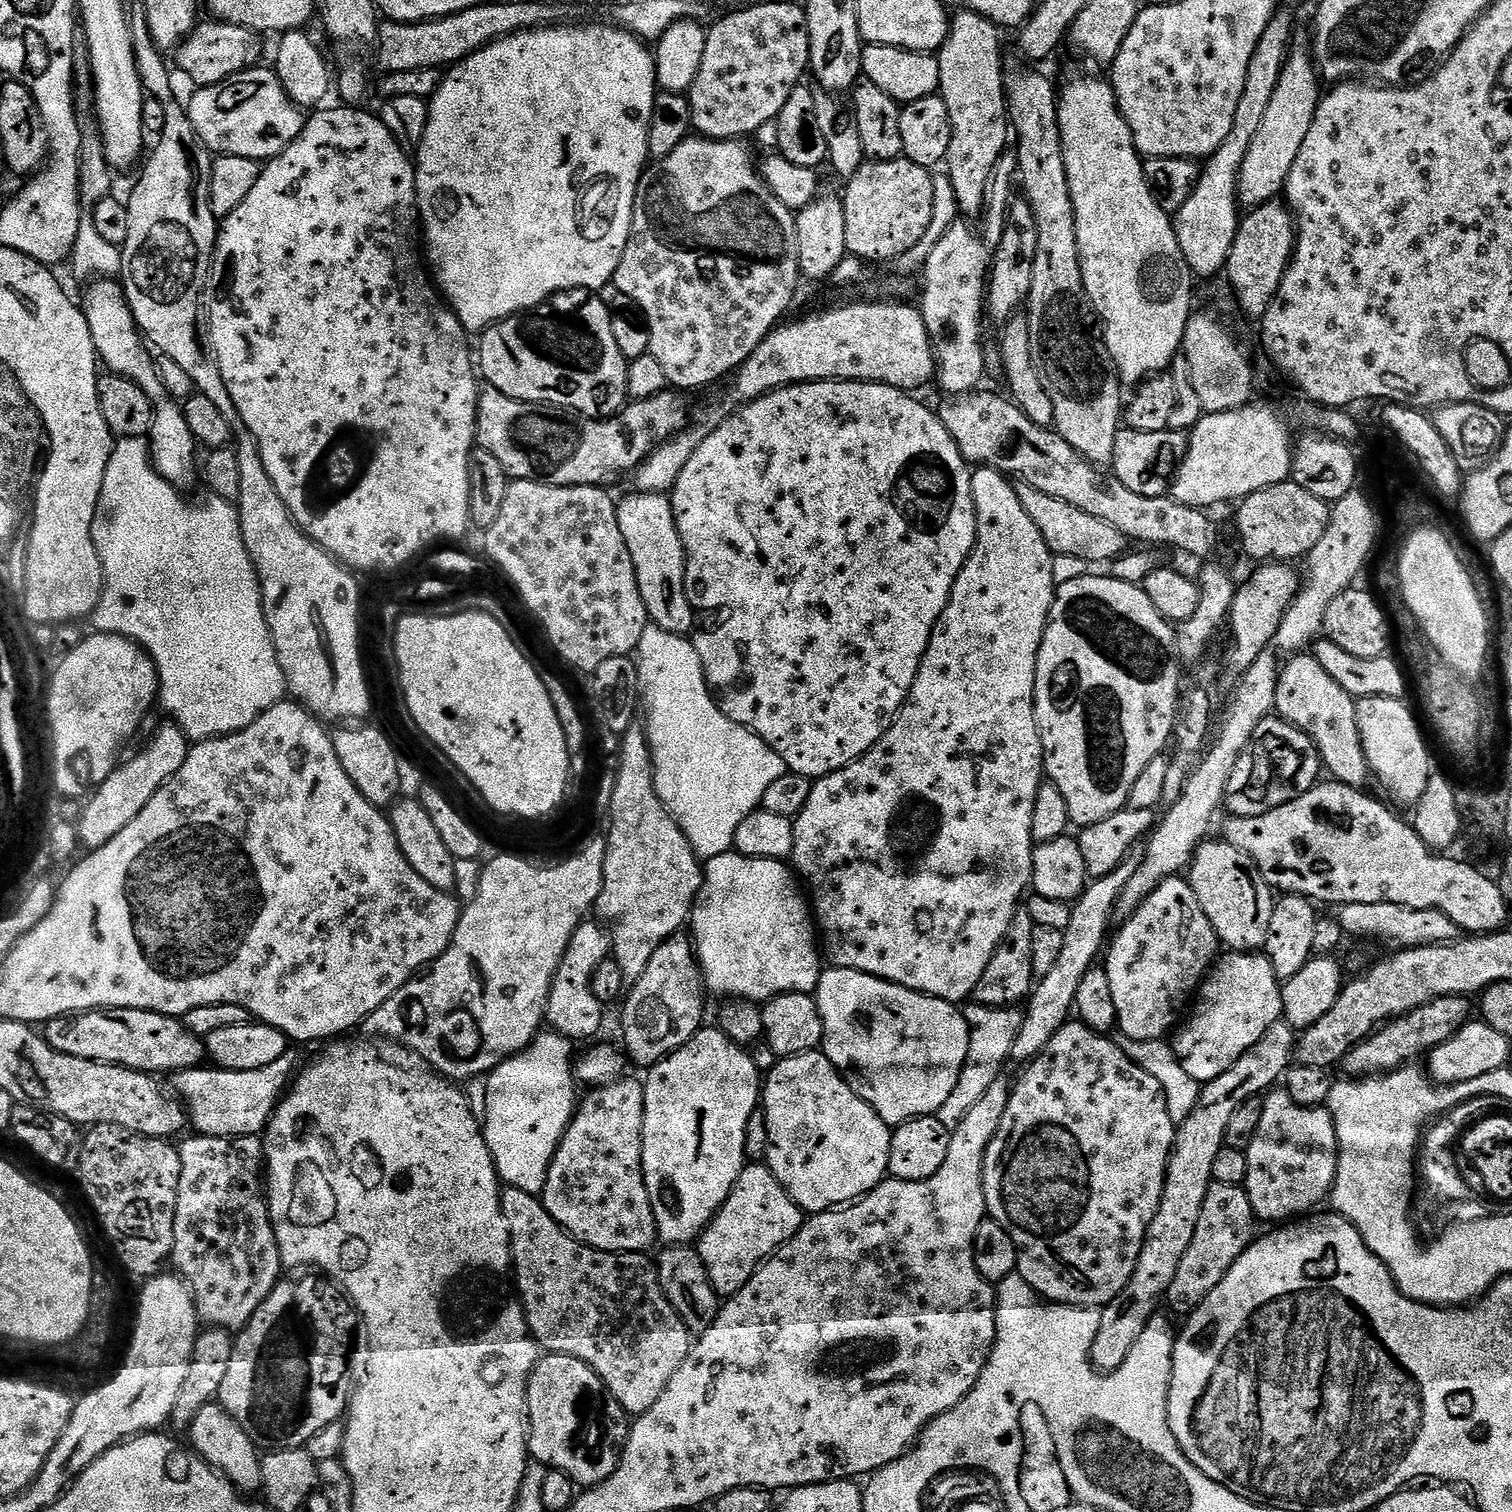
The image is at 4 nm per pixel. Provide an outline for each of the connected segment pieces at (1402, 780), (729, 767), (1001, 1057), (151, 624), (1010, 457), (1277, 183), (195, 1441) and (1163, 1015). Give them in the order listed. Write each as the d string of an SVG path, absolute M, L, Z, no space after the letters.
M1366 696L1356 700L1356 717L1369 773L1388 791L1389 801L1414 806L1422 798L1422 790L1426 790L1426 782L1434 774L1434 768L1428 761L1424 736L1404 703L1403 699Z
M650 626L642 634L642 638L638 642L634 653L636 669L640 675L640 686L642 689L642 708L648 711L648 724L646 723L646 731L648 733L648 745L652 748L652 773L654 774L654 786L658 798L666 806L666 810L676 819L678 826L682 830L682 834L686 834L686 838L690 842L690 846L701 861L707 862L713 860L716 856L721 856L723 852L729 851L734 845L734 834L738 830L738 826L742 822L746 822L746 818L751 812L757 811L764 803L764 795L766 790L778 778L782 778L786 771L782 758L778 758L778 754L774 754L774 750L762 738L758 738L749 728L743 728L738 722L734 722L726 714L722 714L722 710L715 702L715 699L709 689L708 681L704 678L704 663L700 660L700 655L696 649L695 643L688 636L679 636L678 634L670 634L670 630L662 630L655 626Z
M975 1002L969 1003L963 1009L964 1017L970 1030L970 1050L966 1054L966 1062L962 1066L962 1074L958 1074L958 1086L954 1086L954 1094L942 1102L938 1113L942 1126L955 1130L966 1118L970 1106L982 1098L982 1094L1002 1075L1004 1063L1009 1063L1014 1050L1014 1038L1018 1038L1018 1030L1024 1021L1024 1013L1019 1007L991 1008Z
M120 438L113 443L110 462L106 462L106 474L102 478L102 490L98 497L98 515L96 521L92 523L92 540L96 543L98 558L104 571L104 589L98 606L91 614L90 623L93 624L91 627L95 631L125 636L147 652L160 679L159 707L164 707L172 715L169 716L171 723L177 724L188 736L189 741L199 742L215 736L225 736L250 726L250 722L254 722L263 712L270 710L270 706L279 704L285 699L286 685L282 666L272 645L272 635L264 617L264 598L260 594L260 579L240 533L239 511L229 501L215 498L209 499L208 508L195 508L180 496L183 495L166 483L152 467L152 454L147 439Z
M984 391L953 396L938 408L940 421L969 465L997 468L1009 478L1034 486L1042 494L1050 494L1050 498L1062 498L1062 502L1070 502L1070 506L1078 506L1078 510L1110 522L1129 541L1165 544L1188 556L1208 556L1215 550L1216 528L1207 511L1180 504L1171 495L1142 498L1142 494L1126 490L1115 475L1103 476L1100 473L1103 471L1080 456L1059 432L1030 422L1007 395L995 396Z
M1293 47L1278 78L1274 98L1270 98L1270 106L1262 118L1262 126L1258 126L1258 134L1254 134L1254 142L1250 142L1250 150L1246 150L1240 175L1236 178L1236 194L1241 205L1248 204L1247 207L1253 209L1268 200L1277 199L1283 193L1290 166L1294 166L1294 158L1298 158L1302 142L1306 142L1310 122L1314 122L1316 107L1321 102L1320 84L1322 77L1309 49Z
M219 1402L204 1404L202 1410L198 1410L198 1414L194 1414L194 1422L187 1428L186 1436L192 1439L191 1447L196 1455L215 1468L221 1476L226 1476L241 1493L256 1494L263 1489L262 1466L260 1465L261 1449L250 1438L250 1434L246 1434L246 1430L242 1430L240 1423Z
M1171 876L1169 880L1159 884L1141 902L1136 913L1119 927L1117 932L1115 929L1107 945L1106 959L1102 964L1104 972L1110 978L1110 991L1114 994L1119 1035L1131 1040L1158 1040L1167 1037L1177 1027L1181 1019L1180 1011L1189 1007L1204 977L1208 975L1209 968L1217 959L1218 941L1214 926L1210 926L1210 918L1202 914L1202 906L1198 906L1198 898L1194 898L1194 890L1187 879Z

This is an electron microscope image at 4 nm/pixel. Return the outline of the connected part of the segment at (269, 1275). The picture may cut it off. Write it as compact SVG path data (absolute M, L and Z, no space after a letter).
M192 1134L185 1144L179 1145L179 1150L182 1158L182 1178L178 1182L178 1206L174 1214L174 1246L172 1247L170 1264L177 1268L173 1269L186 1281L187 1287L192 1293L192 1300L196 1304L197 1317L205 1325L213 1328L226 1328L229 1332L236 1334L240 1329L245 1328L250 1322L250 1318L254 1318L258 1306L262 1306L262 1302L266 1302L268 1295L273 1292L282 1279L280 1251L272 1229L272 1219L268 1217L266 1184L262 1179L262 1173L266 1168L264 1145L260 1136L201 1136Z

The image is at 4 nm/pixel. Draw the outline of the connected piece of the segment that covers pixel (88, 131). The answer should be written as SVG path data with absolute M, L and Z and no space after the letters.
M79 107L76 112L78 118L78 132L82 137L82 150L79 151L79 172L80 172L80 216L78 235L75 238L74 250L70 257L70 265L74 276L78 280L89 281L97 276L114 276L121 268L120 248L108 242L95 229L93 208L94 206L109 197L112 188L112 169L105 158L105 146L102 142L100 123L93 107Z

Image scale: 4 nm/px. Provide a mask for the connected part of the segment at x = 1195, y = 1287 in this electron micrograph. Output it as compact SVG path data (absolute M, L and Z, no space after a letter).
M1213 1182L1208 1187L1206 1202L1202 1202L1202 1214L1198 1218L1194 1238L1190 1238L1190 1246L1186 1246L1182 1262L1178 1262L1174 1282L1170 1282L1168 1287L1166 1304L1176 1312L1184 1312L1183 1314L1195 1312L1197 1306L1219 1286L1236 1259L1252 1243L1252 1224L1254 1225L1254 1217L1247 1190L1242 1186L1226 1186Z

